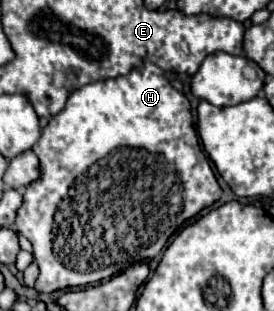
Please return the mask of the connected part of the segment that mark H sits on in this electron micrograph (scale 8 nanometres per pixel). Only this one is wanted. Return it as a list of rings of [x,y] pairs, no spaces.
[[[146,63],[144,65],[144,73],[134,69],[128,75],[120,75],[120,77],[114,77],[114,79],[88,83],[88,85],[76,89],[68,97],[66,107],[62,109],[62,113],[52,117],[48,121],[48,125],[42,129],[42,137],[32,147],[32,151],[40,159],[40,177],[26,187],[24,203],[22,203],[22,207],[18,209],[18,215],[16,215],[16,229],[34,247],[34,257],[36,257],[38,267],[40,267],[40,277],[38,277],[34,289],[40,291],[40,293],[54,293],[58,289],[82,287],[82,285],[88,285],[88,283],[98,283],[98,281],[108,279],[108,277],[112,277],[116,273],[122,273],[124,269],[128,269],[134,263],[140,263],[144,259],[156,257],[166,247],[168,239],[188,219],[198,215],[202,209],[214,205],[222,195],[222,189],[220,189],[220,185],[216,181],[216,175],[214,175],[214,171],[210,167],[210,161],[202,153],[200,139],[198,139],[198,133],[196,133],[194,123],[192,123],[192,111],[190,111],[188,99],[170,85],[170,81],[166,79],[164,71],[154,63]]]

